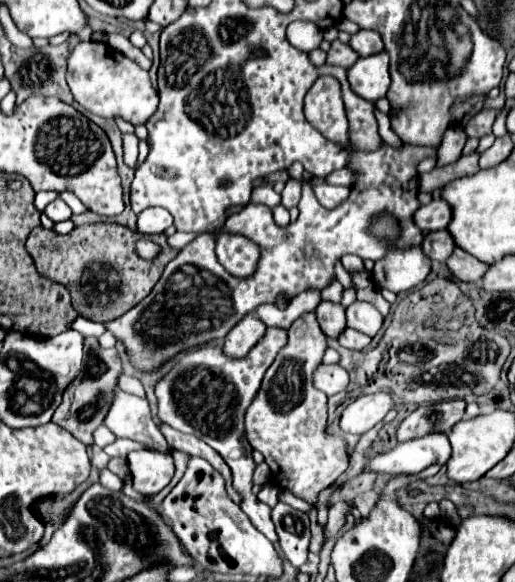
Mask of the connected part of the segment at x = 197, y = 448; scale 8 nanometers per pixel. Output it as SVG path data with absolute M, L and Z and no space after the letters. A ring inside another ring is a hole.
M161 424L159 430L161 430L161 434L165 436L165 440L169 442L171 448L209 460L209 464L213 464L213 468L217 468L217 470L225 476L229 498L233 498L237 504L241 502L241 496L235 492L235 488L233 488L233 484L231 484L231 470L229 470L229 466L225 464L225 460L221 460L221 456L219 456L217 452L213 452L213 448L209 448L209 444L205 444L205 442L199 440L197 436L191 436L191 434L183 434L183 432L179 432L179 430L173 430L173 428L167 426L167 424Z

